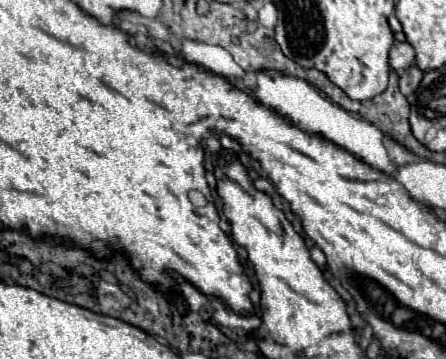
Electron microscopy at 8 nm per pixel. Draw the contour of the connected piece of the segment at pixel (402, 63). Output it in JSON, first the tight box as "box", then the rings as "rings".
{"box":[390,42,414,70],"rings":[[[394,42],[390,50],[390,66],[394,70],[406,70],[414,64],[414,48],[408,42]]]}

